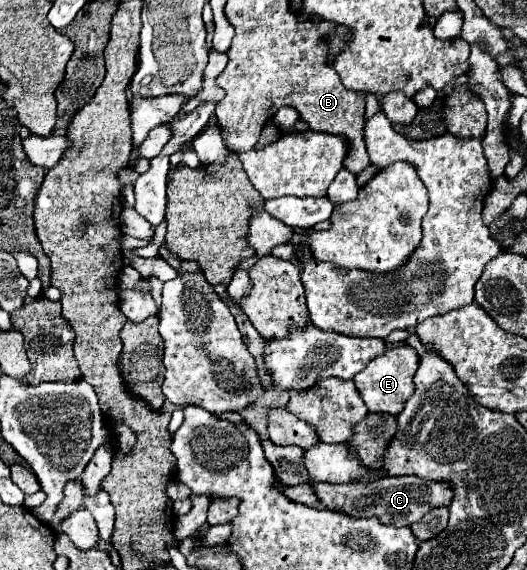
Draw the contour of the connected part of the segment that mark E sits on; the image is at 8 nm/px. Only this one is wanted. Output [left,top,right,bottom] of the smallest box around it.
[353,344,419,416]

